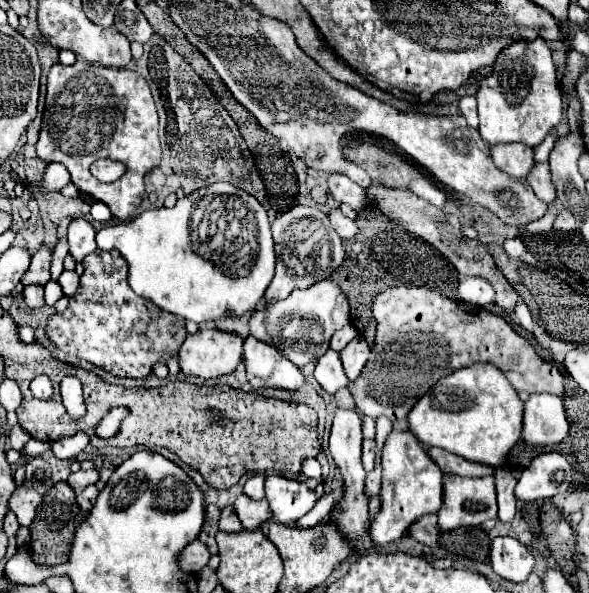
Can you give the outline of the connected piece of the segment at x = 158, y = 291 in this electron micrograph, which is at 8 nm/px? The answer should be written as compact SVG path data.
M229 182L203 186L177 200L173 208L163 206L145 210L129 222L105 226L97 232L97 246L105 252L117 250L127 260L129 286L135 294L151 300L161 310L193 320L197 324L217 320L225 314L239 316L245 312L253 312L275 272L275 250L267 210L255 196Z

